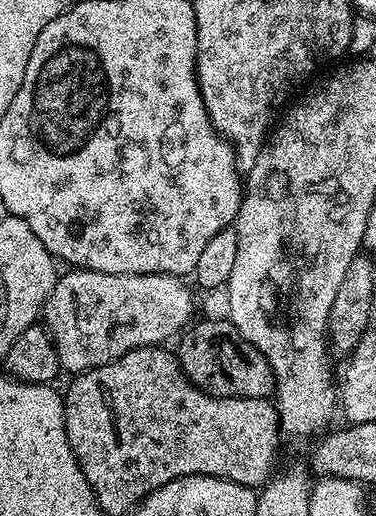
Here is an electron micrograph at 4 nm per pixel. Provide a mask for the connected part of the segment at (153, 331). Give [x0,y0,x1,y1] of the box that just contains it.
[40,269,195,376]

